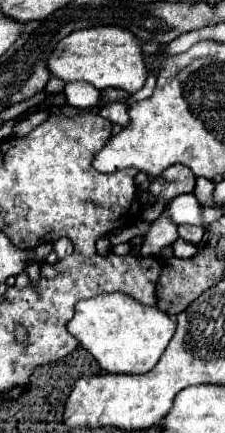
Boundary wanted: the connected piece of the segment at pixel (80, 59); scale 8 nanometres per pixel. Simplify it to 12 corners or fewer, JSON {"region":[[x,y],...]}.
{"region":[[119,27],[69,33],[47,69],[65,83],[139,91],[141,43]]}

